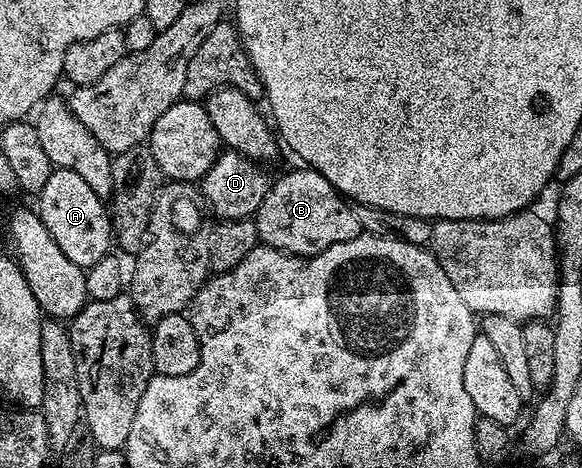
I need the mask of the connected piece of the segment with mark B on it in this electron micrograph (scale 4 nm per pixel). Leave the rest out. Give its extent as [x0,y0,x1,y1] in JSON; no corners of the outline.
[254,169,363,256]

